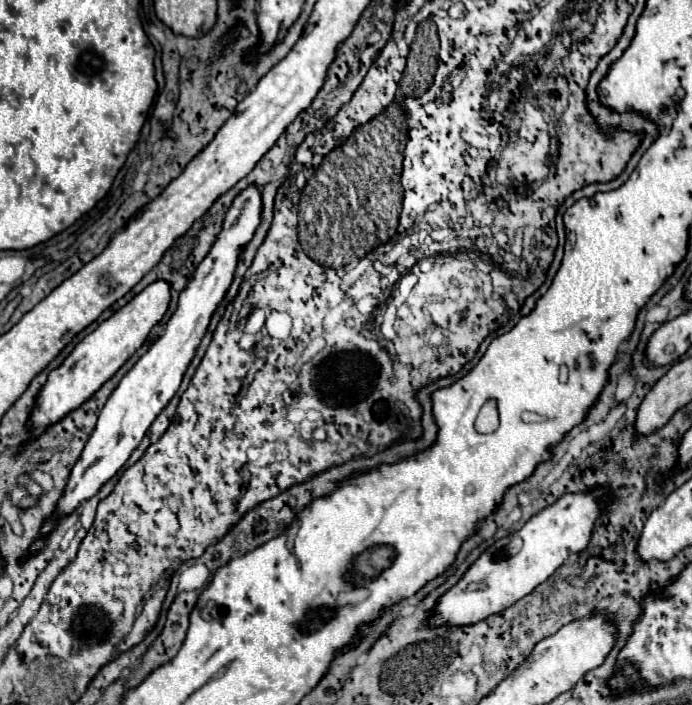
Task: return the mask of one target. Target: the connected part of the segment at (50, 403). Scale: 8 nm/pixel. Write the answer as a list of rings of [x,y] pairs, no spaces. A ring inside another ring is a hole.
[[[155,280],[143,292],[139,292],[129,304],[117,310],[111,318],[97,326],[91,334],[87,334],[73,352],[65,358],[65,362],[49,372],[47,384],[41,388],[37,396],[37,406],[31,414],[31,434],[41,434],[47,426],[61,420],[71,410],[79,408],[87,398],[91,398],[105,380],[109,380],[149,338],[153,326],[165,316],[171,302],[171,284],[167,280]]]

